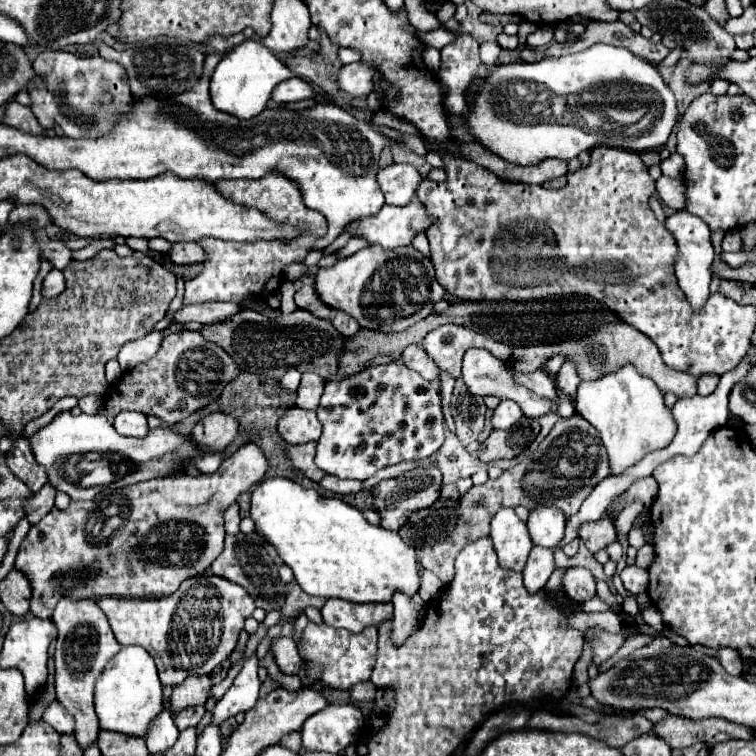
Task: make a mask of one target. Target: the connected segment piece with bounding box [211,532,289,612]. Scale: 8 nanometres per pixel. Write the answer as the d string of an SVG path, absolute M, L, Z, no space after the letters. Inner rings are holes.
M239 532L235 536L225 536L225 548L219 554L219 558L215 558L215 562L211 564L211 572L221 578L227 578L235 584L241 584L255 598L255 604L265 608L267 612L277 610L285 604L285 596L289 592L289 586L285 582L281 584L281 578L277 574L277 564L267 554L265 542L255 532L249 532L249 534ZM281 586L283 586L283 596L281 596Z

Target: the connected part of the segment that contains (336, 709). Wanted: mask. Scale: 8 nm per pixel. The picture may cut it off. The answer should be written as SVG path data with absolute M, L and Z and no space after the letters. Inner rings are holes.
M327 706L305 720L301 728L303 748L341 754L353 744L361 726L363 714L357 706Z

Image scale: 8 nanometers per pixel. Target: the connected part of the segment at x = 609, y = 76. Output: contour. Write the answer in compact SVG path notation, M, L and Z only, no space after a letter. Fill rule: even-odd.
M593 44L581 52L559 58L543 58L535 64L495 66L491 76L485 80L485 86L477 94L467 118L471 134L477 138L477 142L503 160L531 166L545 158L569 162L581 152L589 152L597 146L623 148L631 152L657 150L665 146L673 126L677 124L679 112L671 88L653 64L631 54L627 48Z

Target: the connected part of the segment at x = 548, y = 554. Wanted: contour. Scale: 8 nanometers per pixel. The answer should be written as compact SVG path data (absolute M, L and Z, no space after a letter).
M533 546L531 554L529 554L529 560L527 560L527 566L523 570L525 588L529 592L537 592L537 590L545 588L553 570L555 570L553 550L543 548L543 546Z

